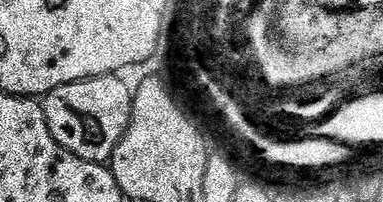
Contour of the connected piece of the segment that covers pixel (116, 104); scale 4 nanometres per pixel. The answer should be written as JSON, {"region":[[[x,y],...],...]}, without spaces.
{"region":[[[118,75],[89,77],[64,87],[56,87],[56,91],[47,93],[41,107],[46,116],[48,131],[52,131],[52,139],[56,139],[60,147],[72,151],[72,155],[80,159],[109,162],[120,139],[126,134],[134,106],[131,86],[126,86],[122,79]]]}

